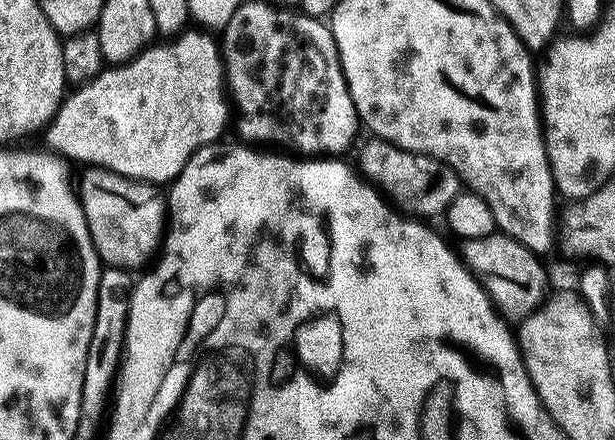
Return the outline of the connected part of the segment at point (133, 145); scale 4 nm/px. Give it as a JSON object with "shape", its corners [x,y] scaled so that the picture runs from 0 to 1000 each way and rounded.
{"shape":[[[304,66],[281,93],[265,95],[270,98],[265,107],[239,105],[226,116],[210,143],[185,148],[177,157],[169,157],[154,180],[146,182],[145,189],[132,191],[125,202],[115,205],[102,223],[99,243],[88,259],[88,273],[81,277],[80,289],[73,291],[72,309],[75,307],[76,325],[73,325],[73,332],[83,345],[99,352],[109,366],[128,361],[130,368],[140,370],[133,375],[151,375],[174,389],[187,389],[197,398],[207,398],[211,407],[229,407],[234,416],[270,420],[281,411],[319,343],[363,314],[361,293],[367,284],[367,243],[371,252],[371,230],[364,218],[364,173],[361,166],[356,100],[351,95],[350,82],[348,89],[341,82],[346,77],[328,75],[335,80],[314,80],[312,70]]]}

